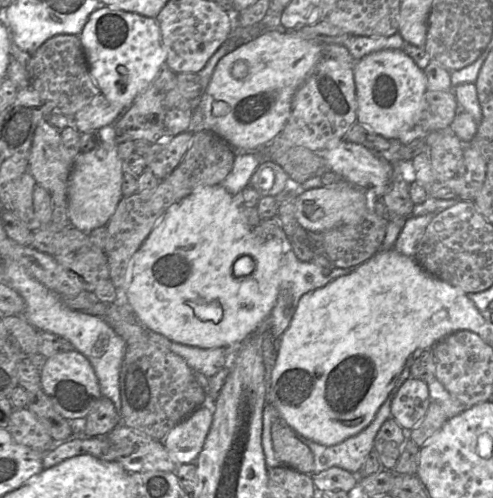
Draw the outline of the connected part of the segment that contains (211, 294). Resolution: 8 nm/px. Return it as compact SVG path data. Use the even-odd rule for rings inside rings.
M221 184L206 186L171 205L160 217L130 259L125 293L138 321L148 330L187 346L226 348L244 342L272 312L279 294L281 260L285 254L281 239L274 237L259 242L254 237L228 190Z

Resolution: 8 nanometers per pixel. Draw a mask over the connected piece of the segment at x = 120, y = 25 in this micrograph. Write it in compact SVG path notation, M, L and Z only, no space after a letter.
M100 6L88 18L79 34L89 71L100 93L123 113L158 76L166 62L166 48L155 18Z

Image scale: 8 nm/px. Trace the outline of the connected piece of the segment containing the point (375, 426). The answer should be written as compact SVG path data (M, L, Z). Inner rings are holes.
M391 391L373 421L365 429L336 445L321 445L305 438L292 428L288 428L292 435L306 444L312 451L314 457L312 474L335 466L358 476L368 454L374 449L374 440L379 429L391 417L391 402L397 392Z

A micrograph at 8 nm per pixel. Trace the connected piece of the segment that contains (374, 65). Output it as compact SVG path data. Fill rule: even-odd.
M385 49L370 53L354 65L354 79L357 96L357 122L387 139L404 140L412 137L425 106L428 90L424 71L403 49Z

